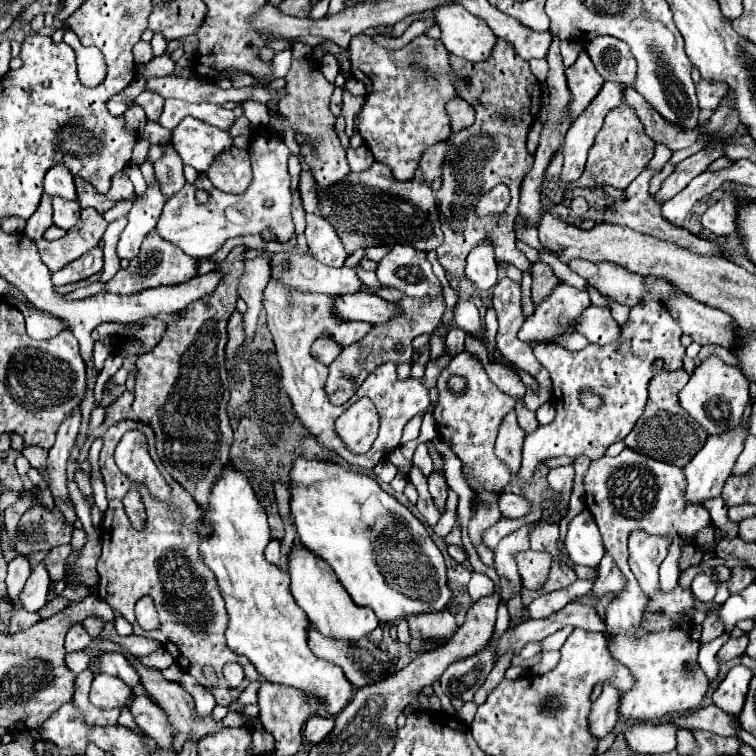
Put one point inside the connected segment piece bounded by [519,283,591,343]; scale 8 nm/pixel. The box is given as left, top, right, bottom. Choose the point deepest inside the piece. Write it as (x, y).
(554, 316)

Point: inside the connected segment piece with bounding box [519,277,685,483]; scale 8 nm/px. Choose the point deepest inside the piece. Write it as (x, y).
(619, 373)

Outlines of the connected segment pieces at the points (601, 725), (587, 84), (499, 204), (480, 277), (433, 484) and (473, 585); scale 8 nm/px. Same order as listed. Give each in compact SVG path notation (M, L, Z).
M603 685L603 693L591 705L589 713L589 731L595 739L603 739L609 735L617 723L617 707L619 707L619 691L613 685Z
M585 51L579 53L579 59L575 61L575 65L567 67L567 83L573 93L569 113L575 119L599 93L599 73L595 73L595 67L591 59L585 55Z
M497 185L495 189L491 189L487 195L481 197L479 205L477 205L477 215L485 217L485 215L497 215L503 213L507 203L509 203L509 189L505 185Z
M489 239L473 247L473 251L467 255L465 277L479 289L491 289L497 283L497 261Z
M433 473L429 477L429 493L435 499L437 509L443 513L445 511L445 501L447 501L447 481L443 477L443 473Z
M473 571L473 577L471 577L467 589L469 589L471 599L473 599L473 601L479 601L481 597L487 597L487 595L493 593L493 581L491 581L487 575Z

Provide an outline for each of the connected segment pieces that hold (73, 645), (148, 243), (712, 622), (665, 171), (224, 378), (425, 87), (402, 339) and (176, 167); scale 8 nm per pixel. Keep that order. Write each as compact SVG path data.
M73 625L65 637L65 651L73 653L73 651L81 651L91 643L91 637L87 635L87 631L83 629L83 625Z
M155 229L151 233L147 233L147 239L143 239L141 243L141 251L135 259L129 261L127 269L119 269L117 275L107 281L107 283L91 283L85 289L77 289L65 295L65 299L75 301L75 299L85 299L85 297L93 297L99 293L119 293L119 295L135 295L137 291L145 291L145 289L153 289L153 287L161 287L161 285L179 285L185 283L193 277L197 277L197 269L199 269L199 261L195 261L193 257L189 257L187 253L179 251L179 247L175 247L173 243L167 243Z
M707 615L707 619L703 621L703 633L701 633L701 643L703 641L713 641L715 637L723 635L725 627L721 623L721 619L715 619L715 615Z
M667 163L664 168L650 180L649 193L651 195L654 195L658 192L662 182L671 174L671 172L674 171L674 169L675 166Z
M245 245L235 247L225 261L219 265L219 271L225 273L223 281L215 289L213 295L203 297L191 303L185 311L181 311L181 319L167 327L165 337L157 347L147 351L137 359L137 379L135 379L135 401L133 413L139 423L149 425L155 431L155 449L163 465L175 481L185 487L199 507L209 507L211 487L215 485L217 477L229 463L229 447L233 441L233 431L227 417L227 403L229 403L229 373L225 367L225 343L227 343L227 321L235 311L235 303L239 299L237 285L243 277L245 267Z
M357 35L351 39L349 53L351 53L351 75L355 79L359 79L361 83L365 83L365 87L367 87L365 107L357 115L359 117L357 129L363 137L365 145L375 155L375 161L389 165L395 179L409 181L409 179L413 179L421 153L429 145L447 141L451 135L451 125L449 125L445 105L449 99L453 99L457 95L455 95L453 75L451 75L451 67L449 67L449 53L439 39L429 39L425 35L419 35L415 41L411 41L409 45L405 45L399 51L391 51L391 49L385 49L385 47L373 43L369 35Z
M403 297L403 299L397 301L397 307L399 307L401 313L395 315L395 319L391 319L387 323L373 325L371 331L359 343L345 347L343 353L339 355L339 359L335 359L335 363L331 363L329 377L327 377L327 383L325 383L325 391L327 391L327 397L331 399L333 405L347 403L355 395L357 387L365 381L365 377L373 369L377 369L379 365L389 363L389 361L395 363L395 365L409 363L413 359L411 341L421 333L433 333L439 327L443 311L445 311L443 297L437 297L437 299Z
M165 145L163 149L165 149L165 155L159 161L155 161L153 167L155 167L155 177L161 185L161 191L165 199L169 199L185 185L185 177L183 177L183 161L179 159L177 151L171 145Z

